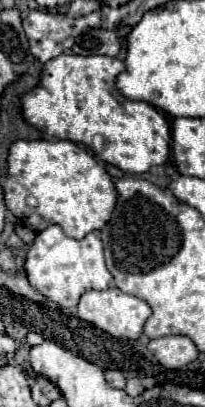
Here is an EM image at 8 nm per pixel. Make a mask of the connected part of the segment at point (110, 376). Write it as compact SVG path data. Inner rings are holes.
M105 370L105 380L111 388L125 388L125 376L121 370Z

